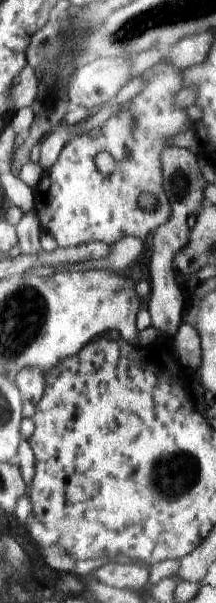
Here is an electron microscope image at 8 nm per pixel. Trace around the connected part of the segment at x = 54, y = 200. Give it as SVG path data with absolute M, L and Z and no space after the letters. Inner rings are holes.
M158 62L153 66L154 74L151 75L147 82L144 83L143 90L140 90L140 93L132 100L131 106L129 109L125 109L123 112L117 114L116 116L111 117L107 120L101 129L101 134L97 138L92 138L89 133L79 134L77 137L71 139L68 143L65 143L57 161L51 166L51 168L43 172L43 176L39 181L39 184L35 188L35 200L33 212L36 214L36 217L39 221L39 226L43 231L47 232L53 237L53 240L57 242L59 247L64 249L69 247L76 247L79 245L84 245L93 241L99 241L107 243L108 245L115 244L118 240L128 236L136 236L142 238L143 242L146 241L146 237L159 226L162 225L167 219L170 218L170 202L168 201L166 192L162 186L162 166L160 163L160 154L169 146L165 142L165 137L175 136L179 132L185 132L189 128L192 128L193 124L186 116L186 110L179 110L173 108L173 96L183 87L182 86L182 74L183 72L180 69L175 69L174 67L167 67L163 62ZM99 152L109 152L115 160L115 168L110 174L103 174L99 171L97 164L95 163L95 156ZM144 193L149 193L154 196L154 207L152 209L142 209L137 201L139 197Z

